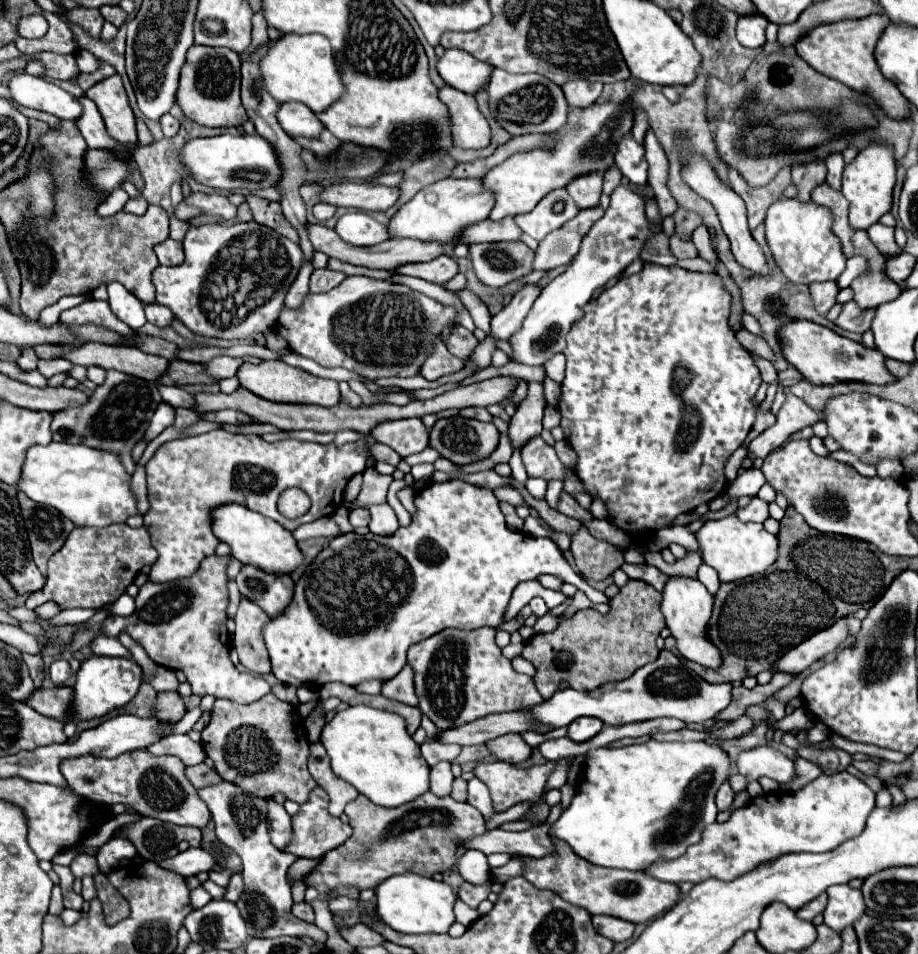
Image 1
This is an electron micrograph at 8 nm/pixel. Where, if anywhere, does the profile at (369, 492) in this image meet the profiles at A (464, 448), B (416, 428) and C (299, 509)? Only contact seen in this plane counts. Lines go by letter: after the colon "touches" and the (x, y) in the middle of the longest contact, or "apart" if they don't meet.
A: apart
B: apart
C: apart

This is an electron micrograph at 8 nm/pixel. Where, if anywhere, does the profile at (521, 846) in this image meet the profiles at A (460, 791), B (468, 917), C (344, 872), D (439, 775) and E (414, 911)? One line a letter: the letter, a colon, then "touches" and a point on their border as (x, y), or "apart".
A: apart
B: apart
C: touches (472, 837)
D: apart
E: apart

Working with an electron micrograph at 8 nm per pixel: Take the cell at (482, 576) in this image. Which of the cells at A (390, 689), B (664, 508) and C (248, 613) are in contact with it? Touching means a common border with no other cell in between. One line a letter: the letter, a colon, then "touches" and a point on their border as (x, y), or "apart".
A: touches (396, 674)
B: apart
C: touches (266, 646)

